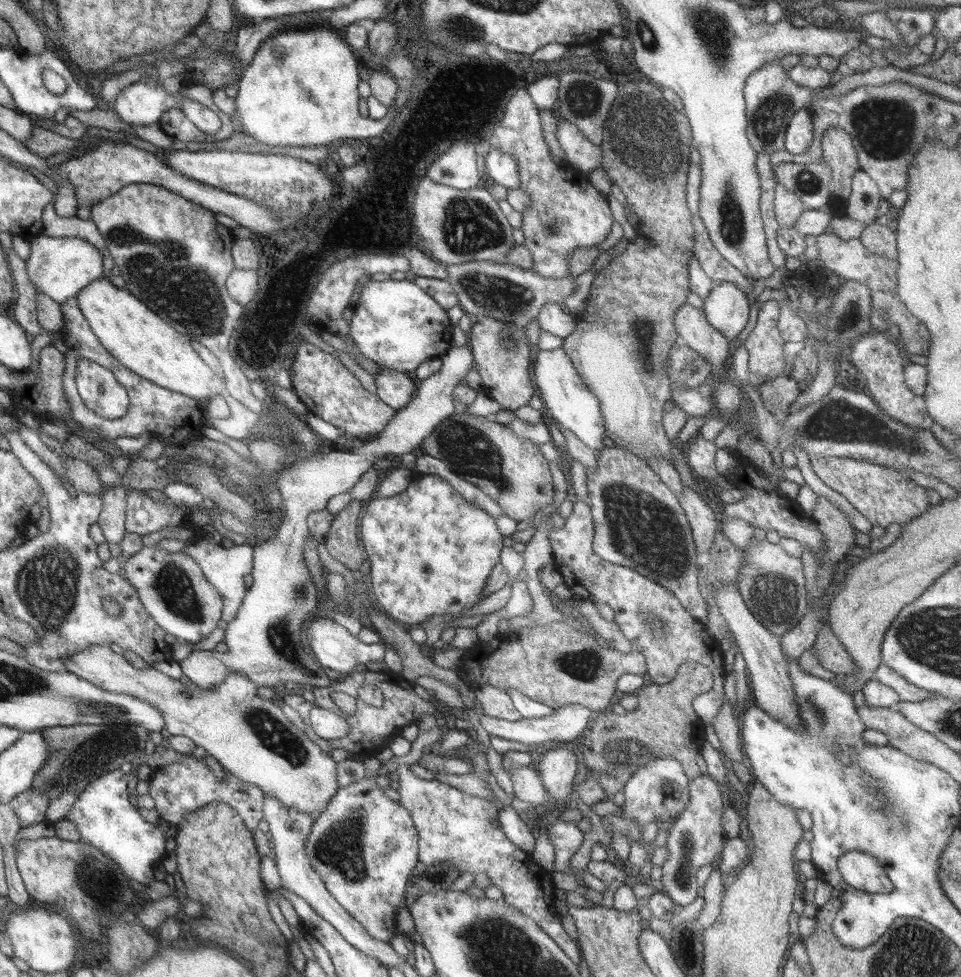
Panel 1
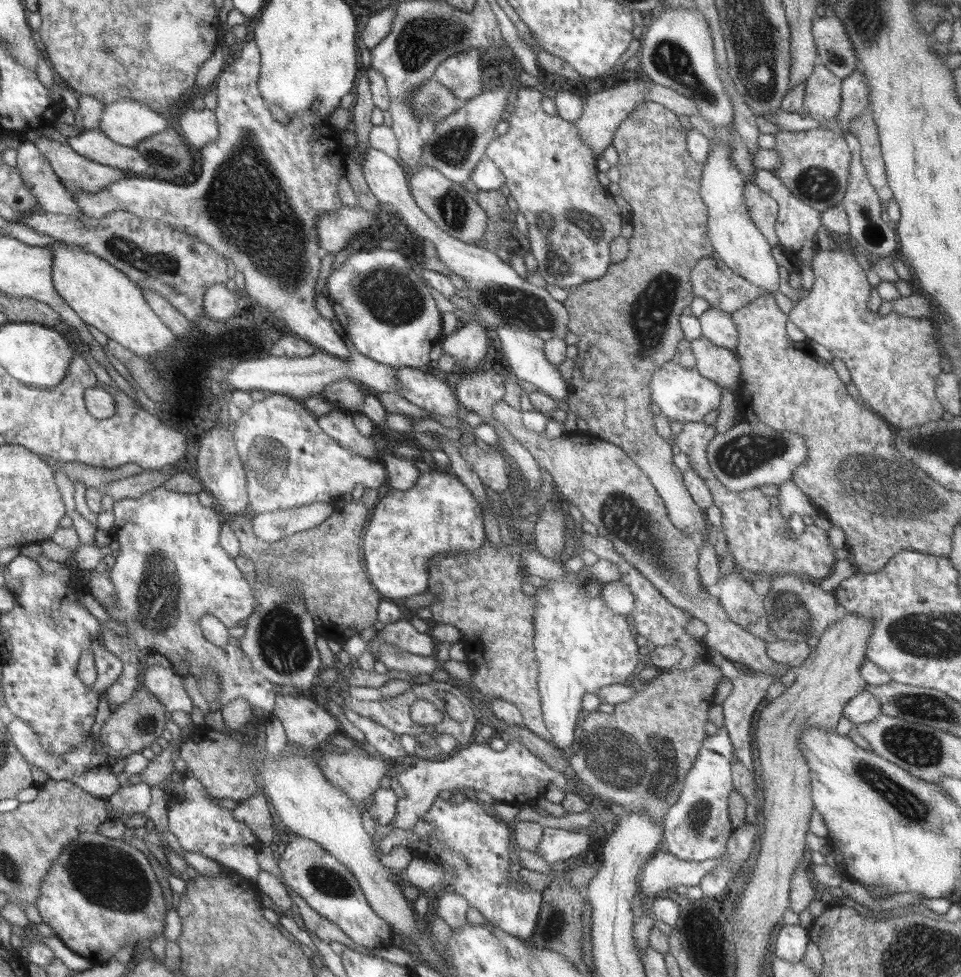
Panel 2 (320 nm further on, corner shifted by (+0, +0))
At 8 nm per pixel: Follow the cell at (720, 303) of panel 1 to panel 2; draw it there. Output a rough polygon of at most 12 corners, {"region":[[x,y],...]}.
{"region":[[709,308],[698,320],[704,338],[734,350],[739,334],[730,312]]}

